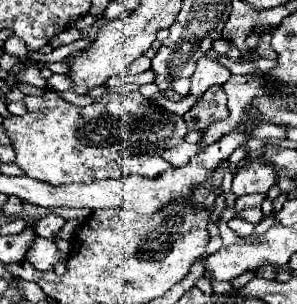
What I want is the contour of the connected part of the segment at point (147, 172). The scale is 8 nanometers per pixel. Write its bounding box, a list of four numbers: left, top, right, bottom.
[117,154,173,178]

